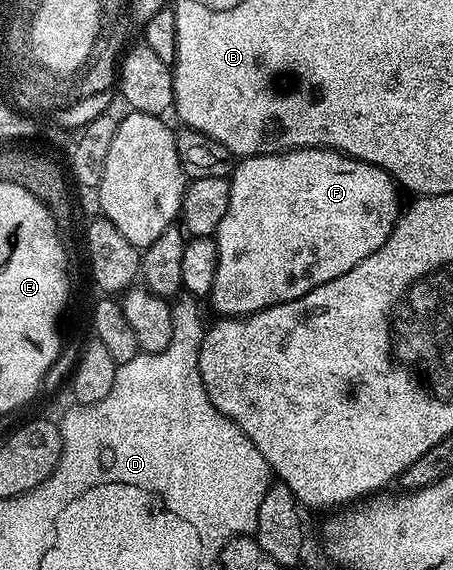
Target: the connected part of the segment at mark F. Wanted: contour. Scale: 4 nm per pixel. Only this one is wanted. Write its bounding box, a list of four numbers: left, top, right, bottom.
[210,149,402,317]

